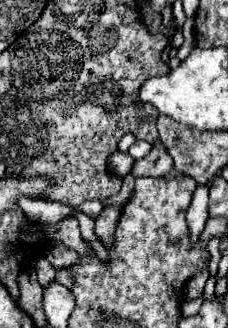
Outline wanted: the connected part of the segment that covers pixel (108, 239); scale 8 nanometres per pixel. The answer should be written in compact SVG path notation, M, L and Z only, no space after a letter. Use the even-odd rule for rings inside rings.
M113 204L113 206L105 206L103 212L97 216L95 220L95 234L99 236L99 240L107 246L107 248L115 248L115 228L117 228L117 220L123 212L125 204Z

